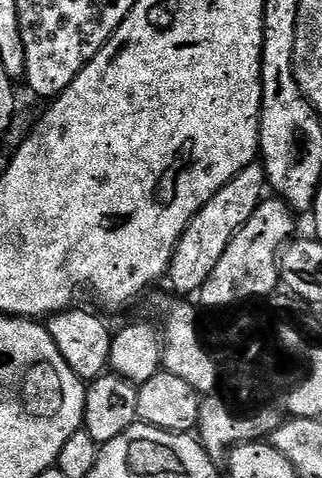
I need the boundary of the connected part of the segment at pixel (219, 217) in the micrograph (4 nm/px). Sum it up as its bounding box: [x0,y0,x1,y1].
[170,164,268,295]

